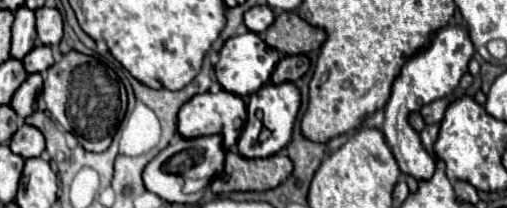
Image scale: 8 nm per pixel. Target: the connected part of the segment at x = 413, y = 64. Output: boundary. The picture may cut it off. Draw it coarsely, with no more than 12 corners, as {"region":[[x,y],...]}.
{"region":[[444,26],[404,64],[384,108],[404,174],[436,170],[410,112],[450,96],[474,56],[470,32]]}

